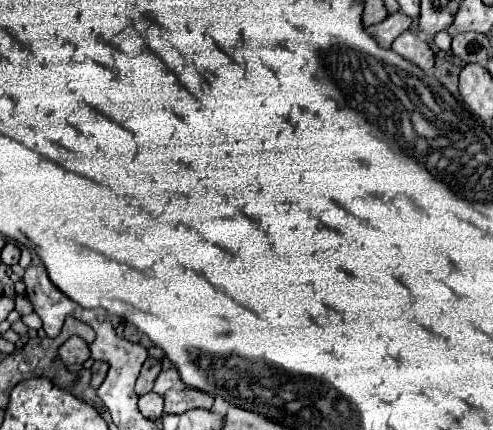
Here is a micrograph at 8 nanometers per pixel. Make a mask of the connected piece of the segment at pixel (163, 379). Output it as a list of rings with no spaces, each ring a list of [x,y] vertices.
[[[175,368],[163,370],[157,376],[153,392],[157,392],[165,400],[167,414],[183,414],[193,408],[205,408],[205,410],[213,408],[213,398],[205,396],[203,392],[193,392],[193,388],[185,388]]]

